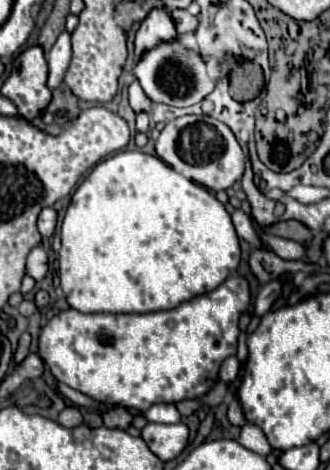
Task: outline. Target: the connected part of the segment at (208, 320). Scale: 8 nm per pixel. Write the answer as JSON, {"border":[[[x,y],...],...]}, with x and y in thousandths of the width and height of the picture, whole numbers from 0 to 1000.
{"border":[[[700,587],[645,621],[591,630],[585,638],[518,660],[439,668],[245,668],[209,655],[161,672],[124,698],[112,753],[148,779],[173,813],[191,813],[312,860],[433,877],[476,855],[536,860],[548,851],[609,847],[664,813],[670,770],[718,749],[718,685],[724,672],[755,655],[755,638],[761,630],[748,596],[730,587]]]}

